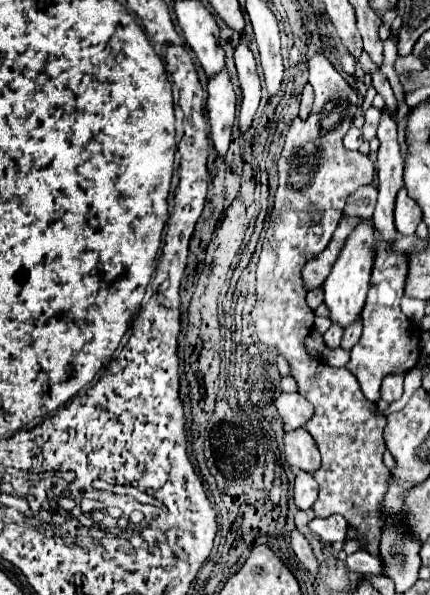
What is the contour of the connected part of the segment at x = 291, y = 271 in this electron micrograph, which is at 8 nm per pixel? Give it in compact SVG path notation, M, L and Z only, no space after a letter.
M314 55L308 61L308 71L308 81L314 87L316 99L306 121L292 121L282 157L278 159L280 183L258 257L257 301L252 309L252 319L258 329L258 339L268 347L278 349L290 363L290 375L298 383L298 393L314 405L314 417L304 425L322 453L322 467L314 471L314 479L320 483L320 493L312 511L316 517L342 515L348 525L356 529L354 539L344 541L344 551L348 555L356 551L378 555L386 521L380 507L390 481L394 481L392 471L382 461L386 451L382 437L386 417L382 417L380 423L376 403L362 395L358 379L352 377L346 367L330 367L308 353L304 339L312 333L314 311L306 303L308 289L302 279L304 265L318 257L330 243L350 193L372 183L374 165L362 153L348 151L342 145L342 137L350 129L358 107L356 91L322 55Z

